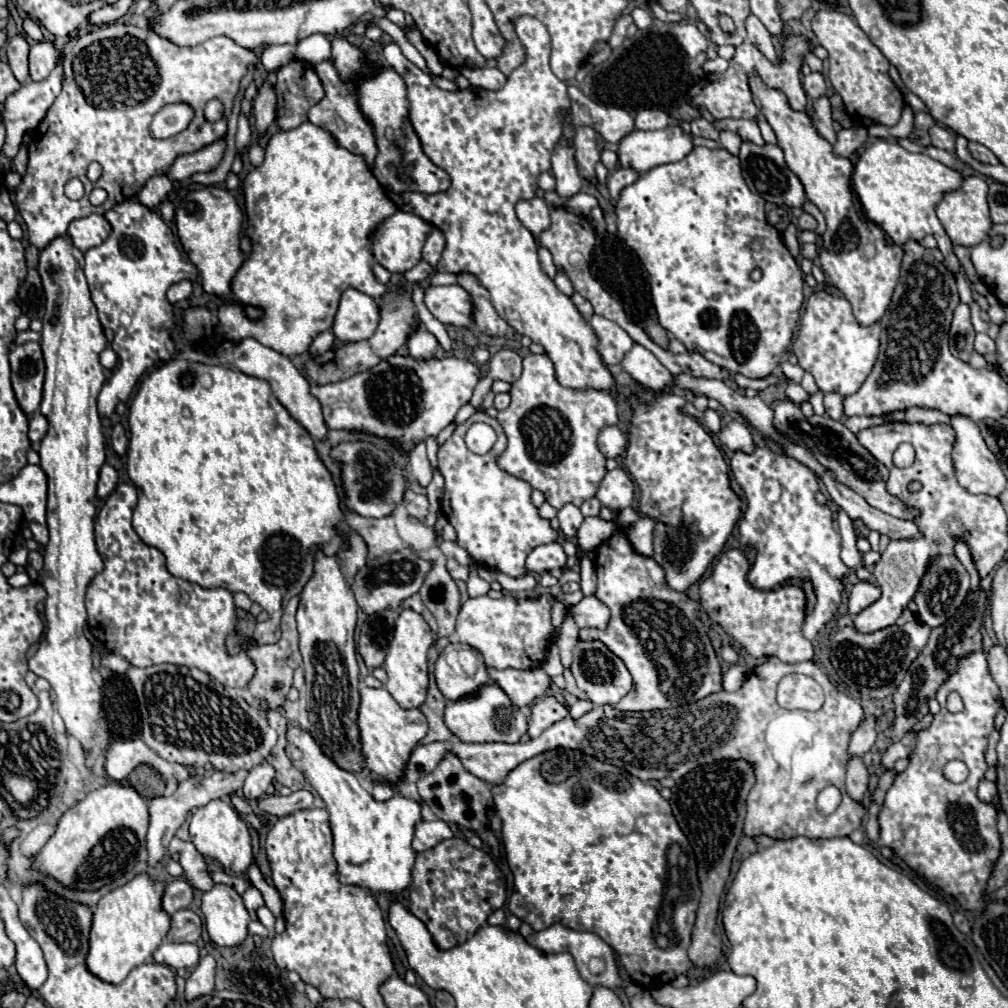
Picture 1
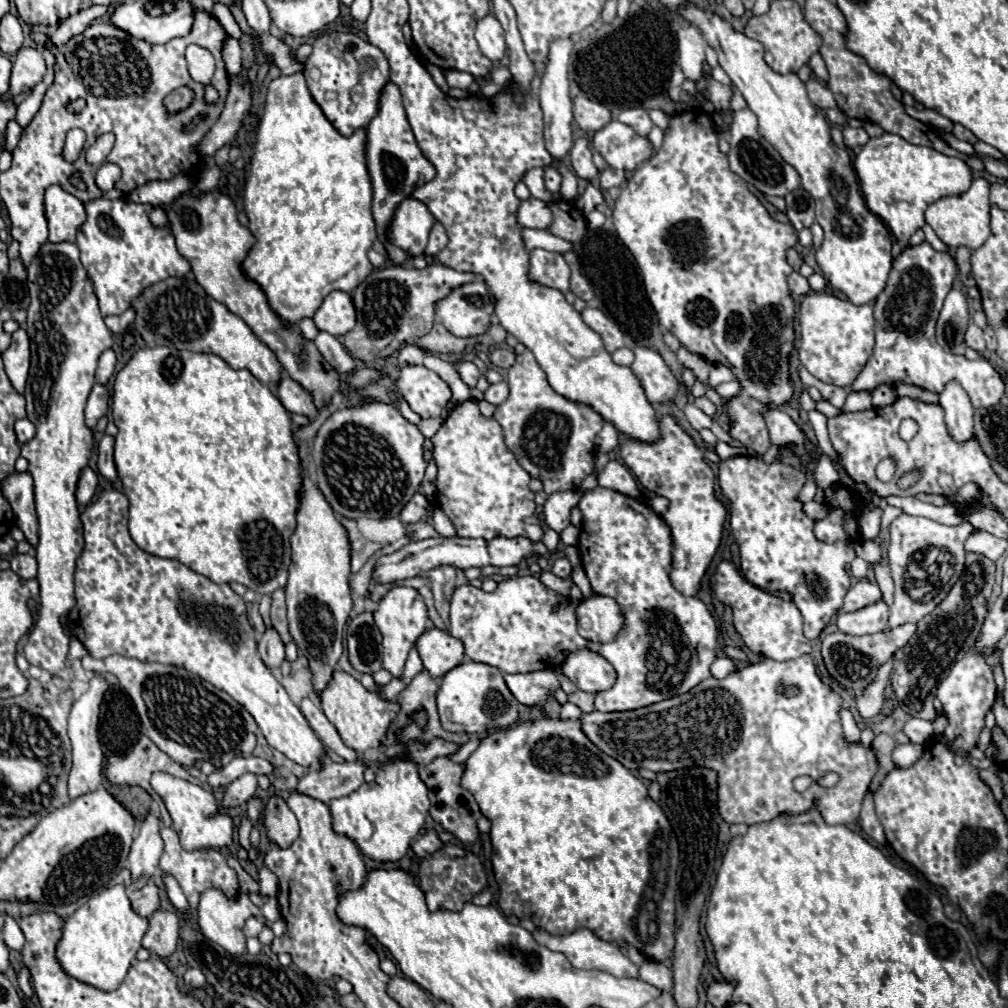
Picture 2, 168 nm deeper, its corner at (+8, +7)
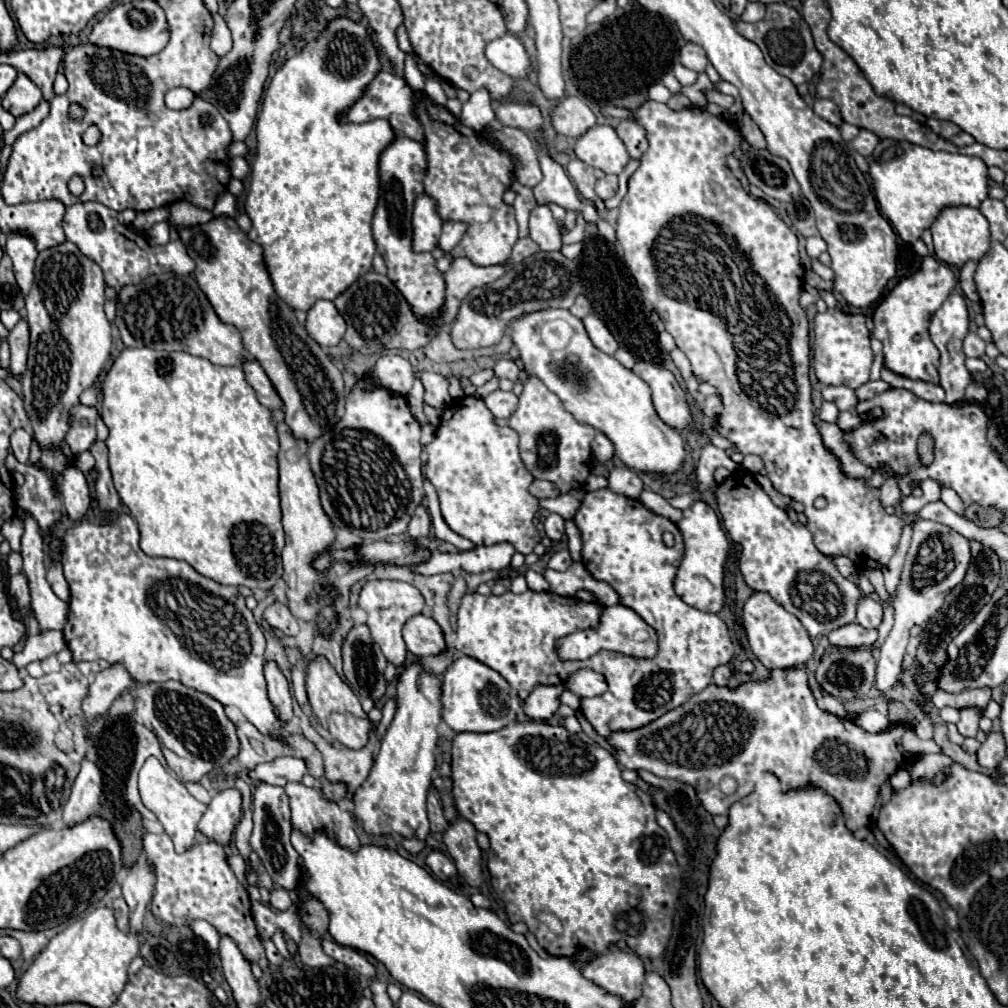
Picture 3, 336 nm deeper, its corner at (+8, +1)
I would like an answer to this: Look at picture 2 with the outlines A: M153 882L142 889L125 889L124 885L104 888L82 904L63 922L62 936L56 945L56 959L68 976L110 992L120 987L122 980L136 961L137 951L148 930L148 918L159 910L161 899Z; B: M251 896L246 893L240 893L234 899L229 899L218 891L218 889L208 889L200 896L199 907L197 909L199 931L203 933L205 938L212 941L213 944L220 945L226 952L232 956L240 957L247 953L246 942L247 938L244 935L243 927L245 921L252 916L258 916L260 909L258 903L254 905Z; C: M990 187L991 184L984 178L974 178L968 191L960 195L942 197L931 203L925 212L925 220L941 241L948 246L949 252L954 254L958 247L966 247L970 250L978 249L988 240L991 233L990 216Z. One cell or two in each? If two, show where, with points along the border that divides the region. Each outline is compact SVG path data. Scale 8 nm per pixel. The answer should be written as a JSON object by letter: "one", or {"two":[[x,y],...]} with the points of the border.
{"A":{"two":[[125,889],[124,891],[131,908],[147,918]]},"B":"one","C":"one"}

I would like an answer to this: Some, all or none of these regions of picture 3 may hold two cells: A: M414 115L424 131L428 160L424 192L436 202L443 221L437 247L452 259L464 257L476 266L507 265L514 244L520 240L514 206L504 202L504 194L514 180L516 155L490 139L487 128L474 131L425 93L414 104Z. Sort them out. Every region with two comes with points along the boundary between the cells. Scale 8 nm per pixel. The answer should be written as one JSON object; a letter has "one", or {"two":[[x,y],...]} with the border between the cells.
{"A":{"two":[[443,222],[458,221],[466,227],[464,235],[448,254]]}}

